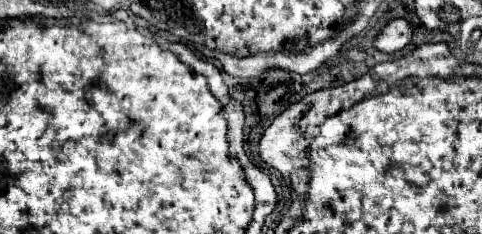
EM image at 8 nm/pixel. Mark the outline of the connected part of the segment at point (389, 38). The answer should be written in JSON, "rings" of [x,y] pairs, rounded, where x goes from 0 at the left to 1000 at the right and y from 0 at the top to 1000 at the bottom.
{"rings":[[[813,85],[784,154],[776,197],[801,231],[830,222],[855,171],[855,111],[842,85]]]}

